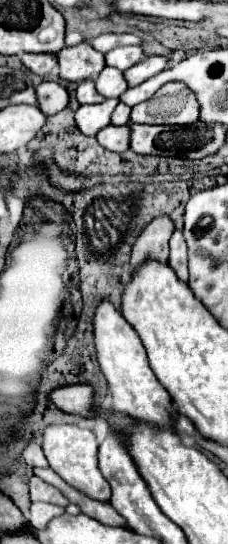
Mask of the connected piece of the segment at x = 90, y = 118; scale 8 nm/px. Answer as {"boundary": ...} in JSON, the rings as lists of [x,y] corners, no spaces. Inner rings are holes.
{"boundary":[[[110,98],[104,100],[102,104],[94,104],[94,106],[80,106],[74,112],[76,118],[76,126],[84,136],[96,136],[96,132],[104,126],[110,124],[110,114],[116,108],[120,100],[118,98]]]}

